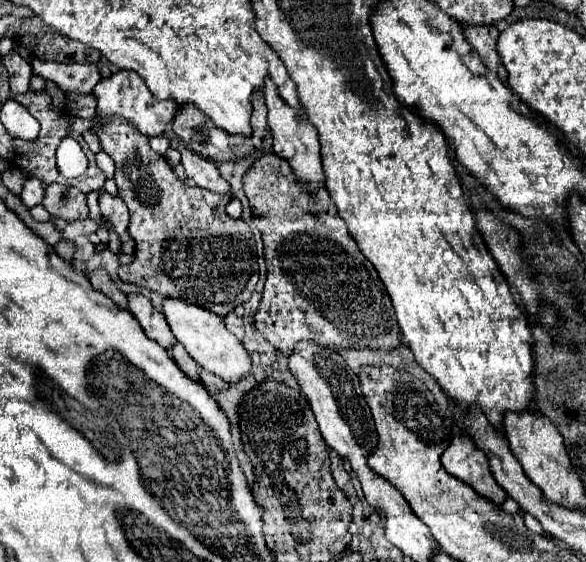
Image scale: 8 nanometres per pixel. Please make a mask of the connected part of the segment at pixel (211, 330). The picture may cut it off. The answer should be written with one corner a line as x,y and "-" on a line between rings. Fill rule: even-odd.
166,299
162,305
162,313
166,315
166,321
168,321
174,337
186,347
186,351
194,357
194,361
202,369
222,377
228,383
238,383
252,371
250,353
244,349
242,341
238,341
226,329
224,319
218,317
216,313
202,309
202,307
196,307
196,305
190,305
182,299

